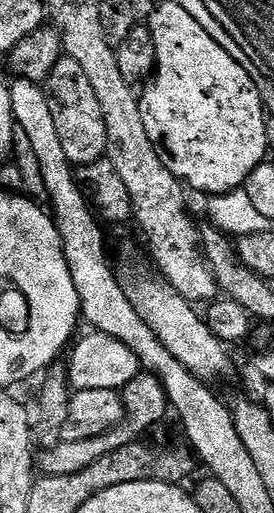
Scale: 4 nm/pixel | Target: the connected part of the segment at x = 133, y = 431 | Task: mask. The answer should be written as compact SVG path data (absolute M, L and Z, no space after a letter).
M148 372L137 374L135 380L131 380L128 384L127 413L119 420L119 424L115 424L107 434L91 436L91 440L67 440L54 446L44 447L36 455L36 469L47 478L73 476L75 472L83 472L83 468L89 468L91 464L95 464L95 460L103 460L103 456L107 456L110 452L119 452L119 448L127 444L142 441L146 437L145 433L156 422L163 421L165 413L168 415L170 410L169 397L160 380Z

